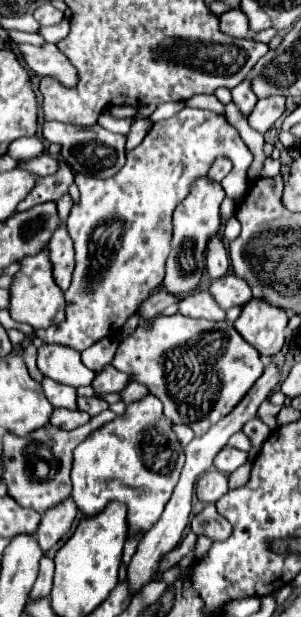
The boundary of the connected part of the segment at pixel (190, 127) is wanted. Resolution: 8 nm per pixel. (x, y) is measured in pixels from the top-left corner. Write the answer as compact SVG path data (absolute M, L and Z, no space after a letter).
M183 108L177 116L153 124L143 142L137 148L127 150L127 162L115 176L103 180L75 174L75 184L81 196L73 204L67 218L67 230L75 244L73 280L65 292L67 320L59 326L39 330L37 336L43 342L63 344L83 352L83 348L89 348L103 338L111 338L123 328L127 318L135 314L137 306L159 286L165 276L165 260L171 240L171 214L175 206L187 198L193 180L203 178L217 156L227 156L233 163L232 171L222 181L226 196L234 200L240 198L248 188L247 170L253 162L253 154L243 144L237 130L219 114L201 108Z

